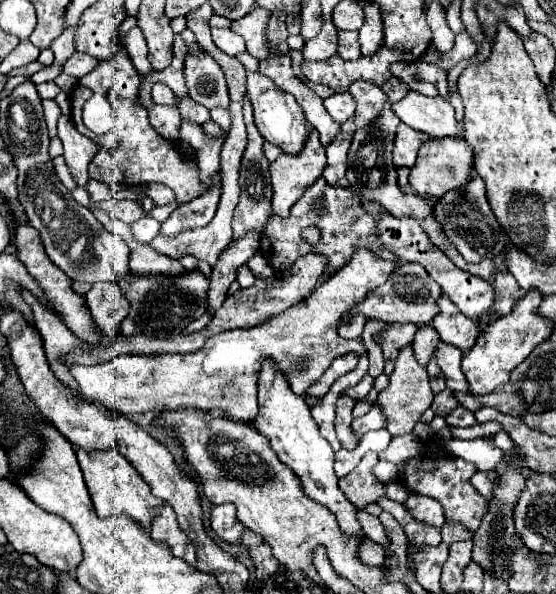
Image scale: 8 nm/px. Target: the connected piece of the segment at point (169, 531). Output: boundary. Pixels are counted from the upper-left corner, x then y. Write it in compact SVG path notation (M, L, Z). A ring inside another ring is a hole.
M163 504L161 516L157 516L153 520L151 526L151 538L155 538L157 542L163 542L171 548L171 554L185 560L187 564L195 566L195 548L189 540L189 536L179 528L177 520L175 520L175 512L171 506Z

